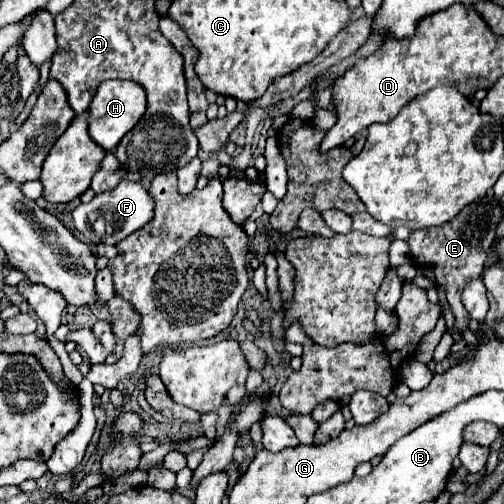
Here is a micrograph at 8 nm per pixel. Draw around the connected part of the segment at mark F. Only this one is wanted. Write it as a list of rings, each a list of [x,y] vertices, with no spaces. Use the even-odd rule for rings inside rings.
[[[123,180],[123,184],[117,184],[113,190],[95,194],[95,198],[91,202],[79,204],[73,210],[75,228],[85,238],[89,238],[93,244],[99,244],[99,242],[103,242],[103,244],[117,244],[119,240],[127,238],[131,232],[143,228],[151,218],[153,218],[153,200],[151,200],[149,192],[141,184],[129,182],[129,180]],[[97,222],[103,222],[101,230],[95,228]]]

